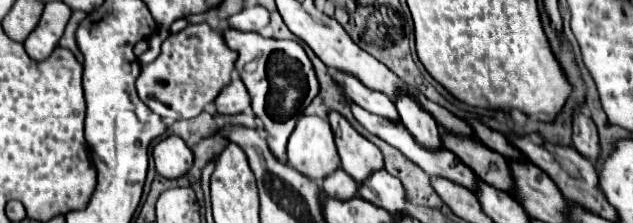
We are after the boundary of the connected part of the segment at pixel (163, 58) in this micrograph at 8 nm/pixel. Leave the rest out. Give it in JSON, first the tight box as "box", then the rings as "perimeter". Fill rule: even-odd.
{"box":[136,23,238,123],"perimeter":[[[206,23],[188,25],[162,43],[162,53],[154,63],[142,67],[142,73],[136,81],[138,95],[168,123],[178,119],[192,119],[200,115],[204,107],[212,103],[228,85],[236,57],[238,55],[226,47],[220,31],[210,29]]]}

